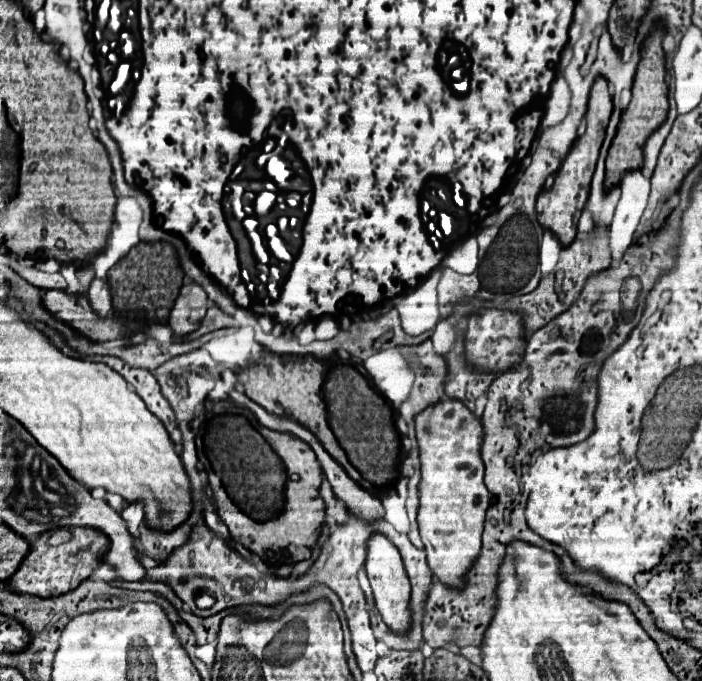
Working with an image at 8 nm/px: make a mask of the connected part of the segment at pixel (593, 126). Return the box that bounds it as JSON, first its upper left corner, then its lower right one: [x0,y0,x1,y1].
[536,76,612,246]

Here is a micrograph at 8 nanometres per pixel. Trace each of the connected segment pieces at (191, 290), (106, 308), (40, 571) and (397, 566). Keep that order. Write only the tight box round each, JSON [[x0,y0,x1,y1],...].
[[168,280,208,338],[88,278,112,316],[8,528,108,598],[366,532,410,632]]

